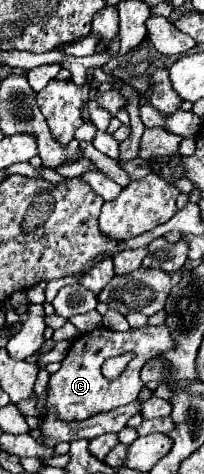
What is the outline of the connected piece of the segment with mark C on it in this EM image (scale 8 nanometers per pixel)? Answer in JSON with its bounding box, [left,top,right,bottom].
[47,326,175,422]

